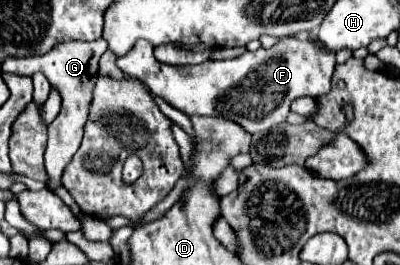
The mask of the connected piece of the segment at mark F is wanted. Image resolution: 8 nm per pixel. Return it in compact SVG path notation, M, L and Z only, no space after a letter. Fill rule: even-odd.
M282 38L276 46L272 46L268 50L260 48L256 52L244 52L240 58L234 58L234 60L214 60L214 62L202 62L196 66L184 66L188 74L182 74L180 66L158 62L154 58L154 46L146 40L136 42L134 48L126 56L118 58L118 68L126 76L144 82L156 96L164 98L176 110L180 110L188 116L192 116L192 114L222 116L222 118L242 124L242 128L246 128L250 134L264 132L264 130L270 130L270 128L286 122L286 116L290 112L290 104L294 98L298 98L298 96L314 96L316 98L316 96L324 96L326 92L330 92L334 66L336 66L336 62L334 62L332 52L326 52L322 46L314 44L312 40L300 42L296 38Z

